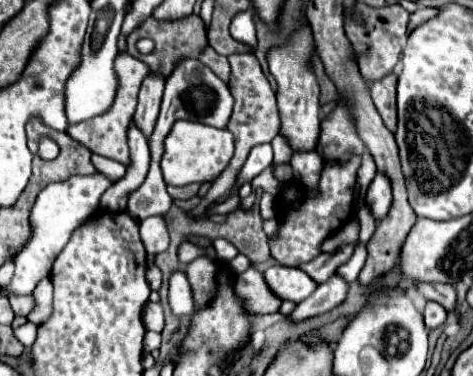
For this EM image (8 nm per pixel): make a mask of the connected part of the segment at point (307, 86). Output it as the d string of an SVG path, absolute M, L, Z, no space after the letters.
M303 25L293 35L293 41L287 47L271 49L269 69L273 77L277 79L277 109L281 117L281 129L279 135L283 135L293 151L315 151L319 141L319 85L317 77L313 75L313 69L309 65L313 49L313 33L309 25Z

